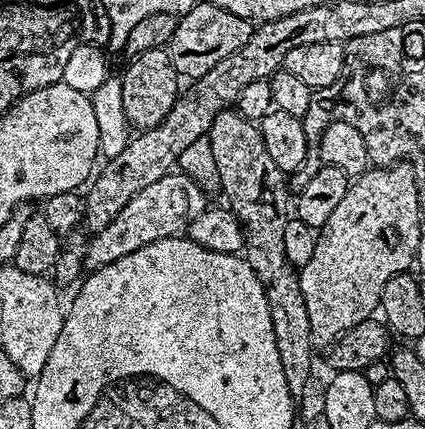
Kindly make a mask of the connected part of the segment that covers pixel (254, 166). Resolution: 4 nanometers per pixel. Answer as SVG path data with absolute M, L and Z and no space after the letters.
M227 109L218 114L210 126L209 138L213 160L220 171L221 194L226 197L225 202L230 210L242 222L242 231L246 234L246 265L252 269L258 285L268 297L272 333L276 333L276 353L280 353L280 365L284 365L284 381L288 381L291 395L301 396L310 379L314 355L310 352L310 322L298 271L284 253L284 227L288 218L286 206L292 203L287 172L272 161L259 124L255 120L245 119L236 109Z

